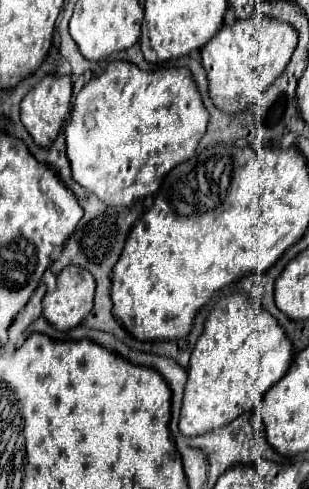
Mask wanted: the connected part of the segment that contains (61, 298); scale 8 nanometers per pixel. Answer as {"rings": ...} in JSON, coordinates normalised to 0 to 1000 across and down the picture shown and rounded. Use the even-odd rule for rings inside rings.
{"rings":[[[217,544],[184,564],[184,585],[172,597],[152,597],[139,609],[139,646],[197,679],[249,671],[269,650],[301,630],[301,601],[307,601],[307,569],[262,544]]]}

